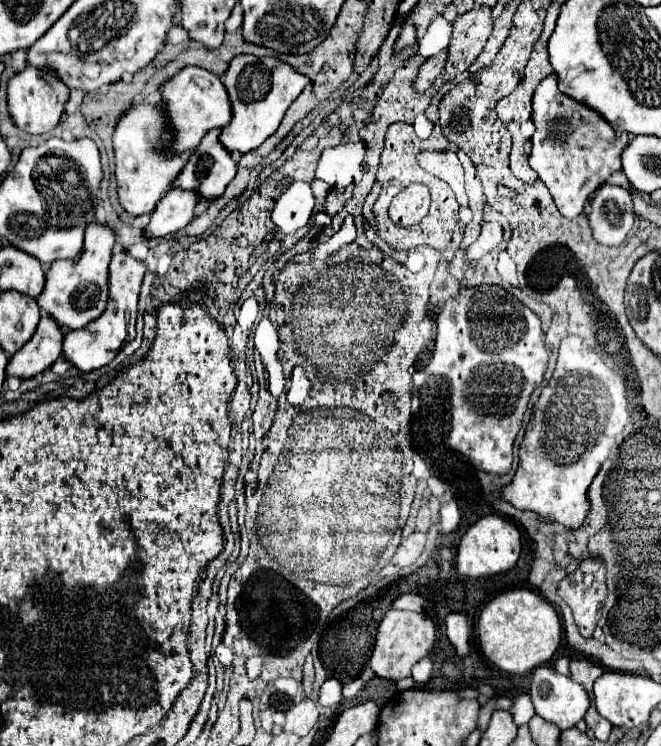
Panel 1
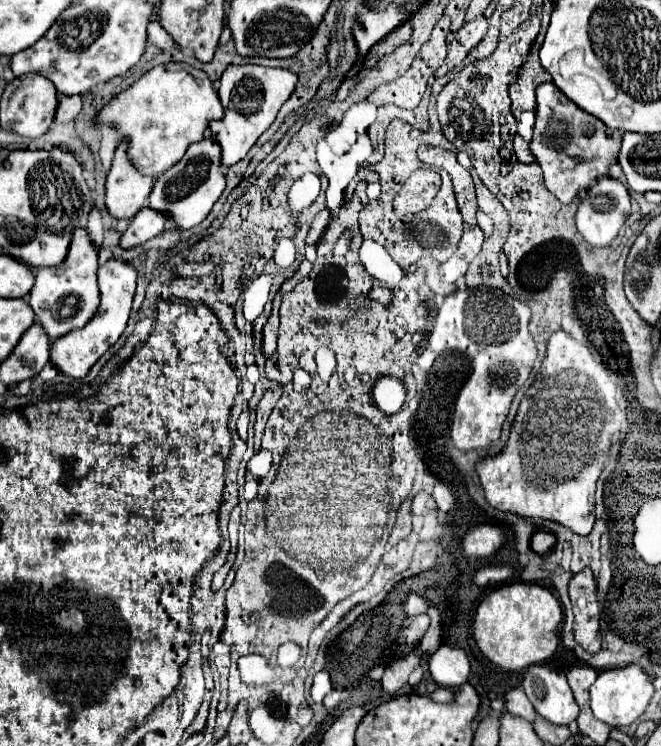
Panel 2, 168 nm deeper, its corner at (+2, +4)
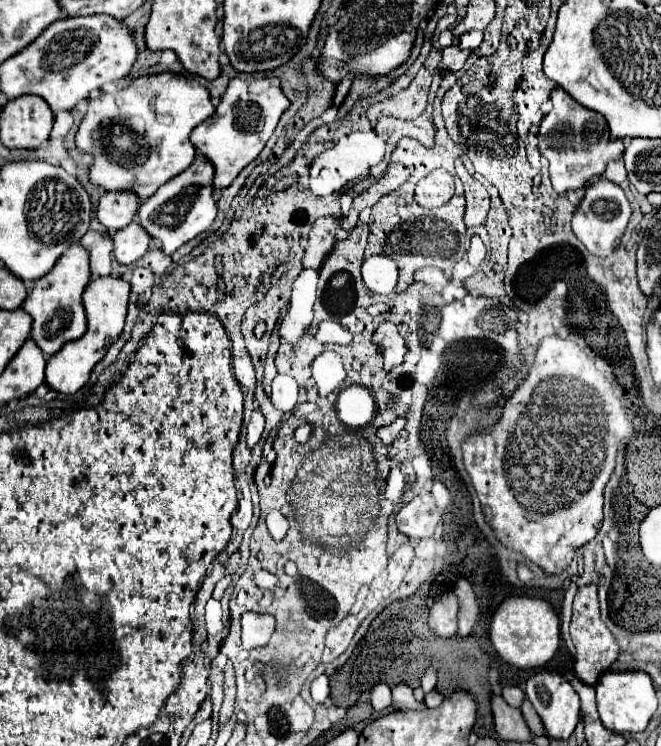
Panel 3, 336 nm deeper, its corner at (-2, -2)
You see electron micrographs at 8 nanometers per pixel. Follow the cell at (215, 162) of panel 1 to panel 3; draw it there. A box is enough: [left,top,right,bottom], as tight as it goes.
[138,157,218,255]

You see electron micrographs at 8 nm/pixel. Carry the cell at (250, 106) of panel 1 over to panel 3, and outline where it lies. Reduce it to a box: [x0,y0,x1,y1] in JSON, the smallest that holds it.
[190,77,290,189]

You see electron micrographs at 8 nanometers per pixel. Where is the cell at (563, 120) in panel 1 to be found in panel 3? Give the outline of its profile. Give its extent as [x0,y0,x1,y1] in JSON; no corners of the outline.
[538,87,624,193]

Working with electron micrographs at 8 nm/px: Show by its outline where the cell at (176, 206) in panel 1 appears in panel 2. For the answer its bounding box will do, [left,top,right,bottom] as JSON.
[120,207,168,249]

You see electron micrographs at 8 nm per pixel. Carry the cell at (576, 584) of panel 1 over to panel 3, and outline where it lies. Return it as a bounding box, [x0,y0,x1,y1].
[570,585,618,685]

